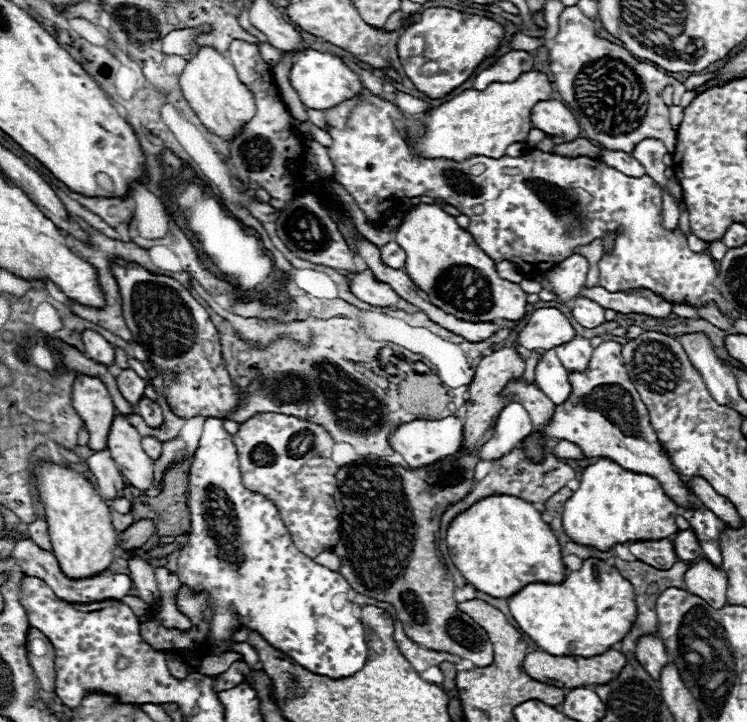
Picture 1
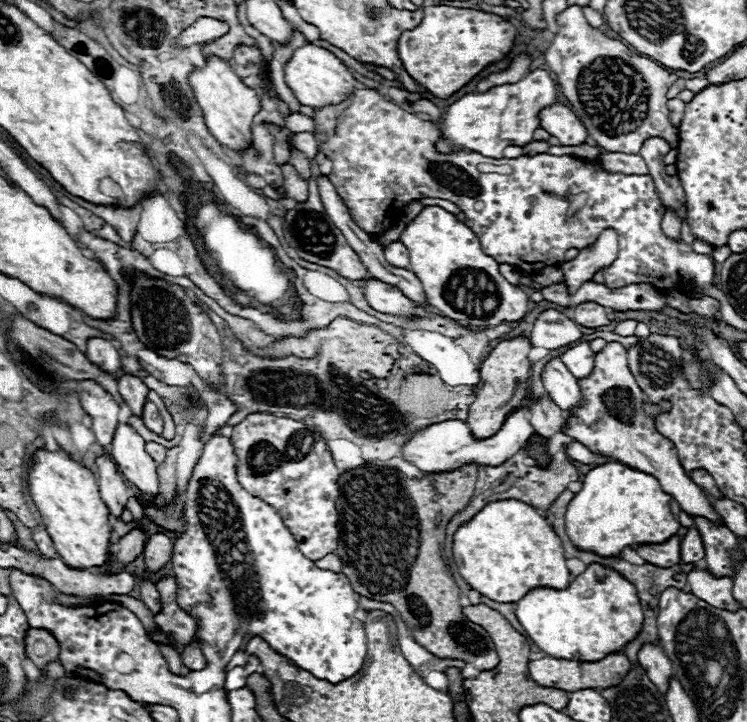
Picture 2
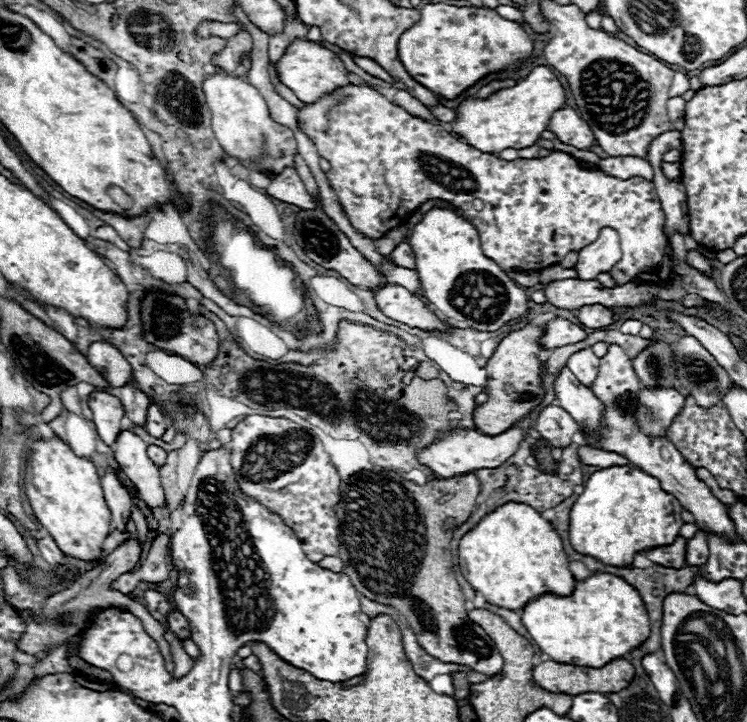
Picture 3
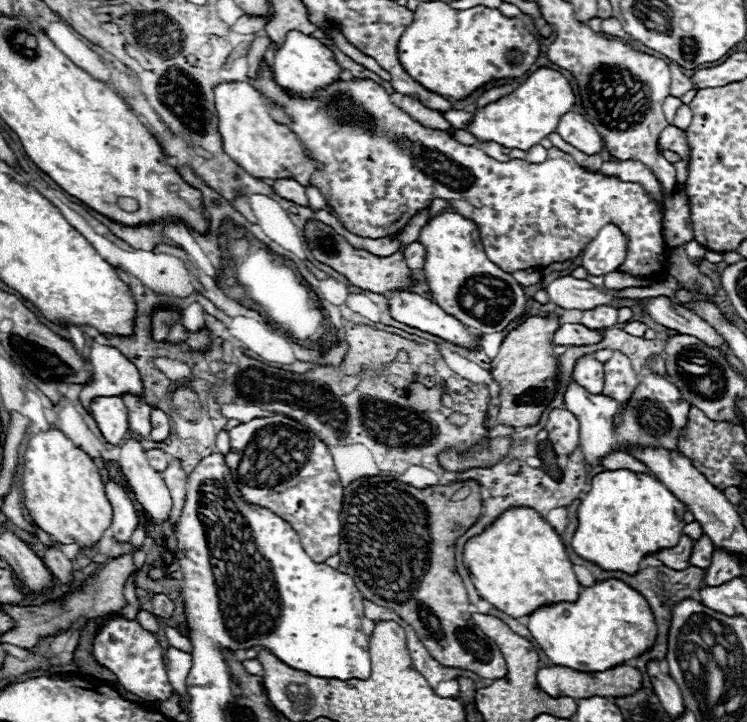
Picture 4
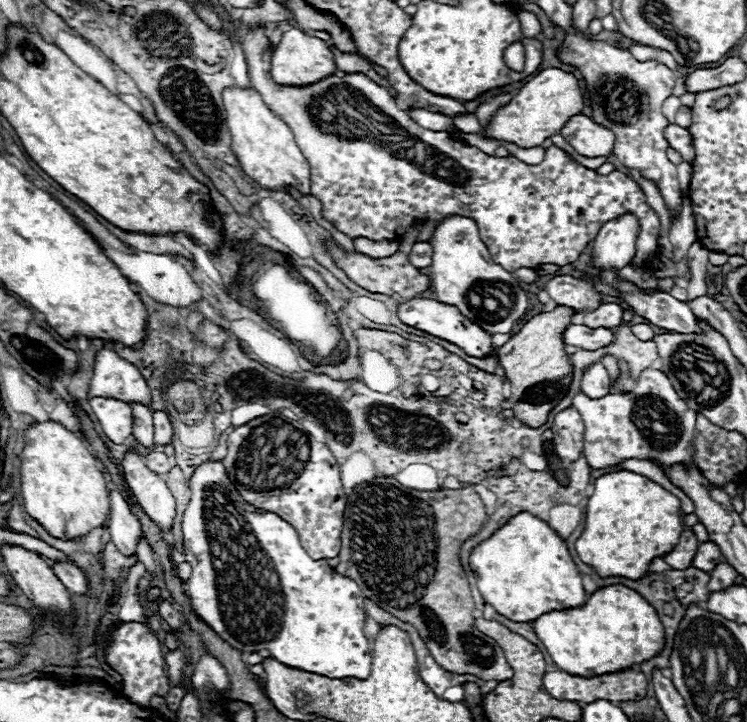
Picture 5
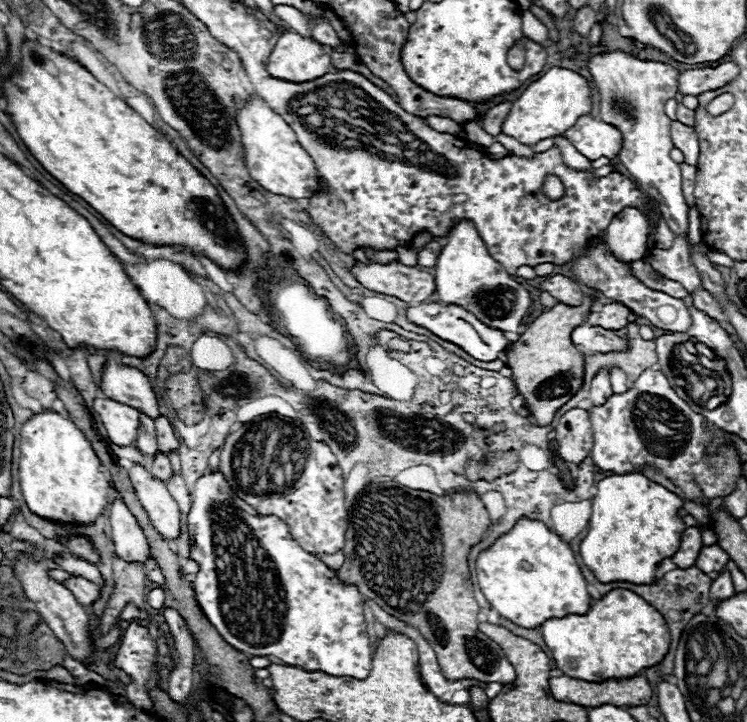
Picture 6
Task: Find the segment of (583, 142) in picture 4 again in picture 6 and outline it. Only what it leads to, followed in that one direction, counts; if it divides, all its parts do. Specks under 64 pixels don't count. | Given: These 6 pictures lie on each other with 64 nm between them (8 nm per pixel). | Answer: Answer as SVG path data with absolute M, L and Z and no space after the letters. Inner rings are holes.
M580 116L562 136L588 160L596 160L600 156L612 160L622 146L622 134L614 126L608 126L592 116Z

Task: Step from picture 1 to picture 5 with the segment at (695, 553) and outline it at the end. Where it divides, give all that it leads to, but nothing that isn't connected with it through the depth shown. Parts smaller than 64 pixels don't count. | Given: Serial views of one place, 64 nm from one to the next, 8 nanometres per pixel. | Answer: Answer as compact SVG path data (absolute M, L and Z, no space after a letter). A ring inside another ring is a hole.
M702 542L698 544L698 550L694 554L694 560L692 560L692 566L700 566L700 570L712 570L718 562L722 560L722 554L720 554L720 548L714 544L714 542Z

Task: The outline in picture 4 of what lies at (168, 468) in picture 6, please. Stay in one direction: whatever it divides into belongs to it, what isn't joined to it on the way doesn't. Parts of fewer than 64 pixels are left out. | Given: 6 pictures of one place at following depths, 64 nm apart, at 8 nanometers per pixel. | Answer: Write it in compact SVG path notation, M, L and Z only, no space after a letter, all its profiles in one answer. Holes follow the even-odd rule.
M158 448L148 450L148 452L146 452L146 458L148 458L150 466L152 466L154 470L160 470L160 472L162 472L162 470L168 466L168 462L170 462L170 454L166 454L164 450L158 450Z

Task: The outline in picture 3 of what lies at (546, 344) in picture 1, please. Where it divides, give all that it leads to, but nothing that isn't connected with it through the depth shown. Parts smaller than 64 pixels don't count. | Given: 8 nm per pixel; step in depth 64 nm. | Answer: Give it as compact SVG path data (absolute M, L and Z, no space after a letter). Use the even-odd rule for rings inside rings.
M566 318L548 320L544 324L544 330L546 332L540 338L540 346L544 346L544 348L560 348L566 344L576 344L588 336L578 324L572 324Z

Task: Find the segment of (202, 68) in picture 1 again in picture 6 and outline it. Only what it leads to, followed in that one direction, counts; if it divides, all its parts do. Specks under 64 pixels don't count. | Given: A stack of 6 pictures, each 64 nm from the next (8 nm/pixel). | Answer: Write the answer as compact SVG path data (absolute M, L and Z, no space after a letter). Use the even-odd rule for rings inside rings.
M250 98L242 108L236 110L236 124L242 134L240 142L244 148L244 162L250 176L268 192L284 194L290 198L310 198L318 188L318 176L312 160L298 144L292 128L268 108L262 98Z

